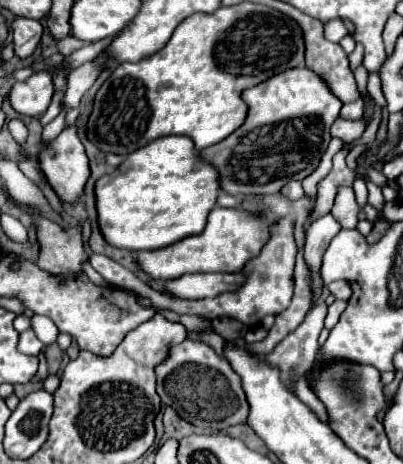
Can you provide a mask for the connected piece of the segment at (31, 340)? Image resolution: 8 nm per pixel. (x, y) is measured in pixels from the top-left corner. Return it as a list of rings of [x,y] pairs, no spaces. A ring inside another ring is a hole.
[[[29,329],[29,331],[23,331],[21,333],[21,339],[19,339],[19,351],[25,353],[25,355],[39,355],[43,349],[43,343],[35,337],[35,333]]]

